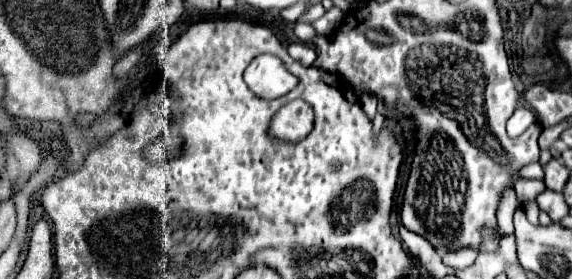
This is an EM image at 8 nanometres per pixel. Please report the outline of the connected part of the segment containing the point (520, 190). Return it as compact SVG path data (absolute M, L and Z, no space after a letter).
M521 180L515 184L515 192L521 204L527 202L535 202L535 198L545 190L545 182L543 180Z

